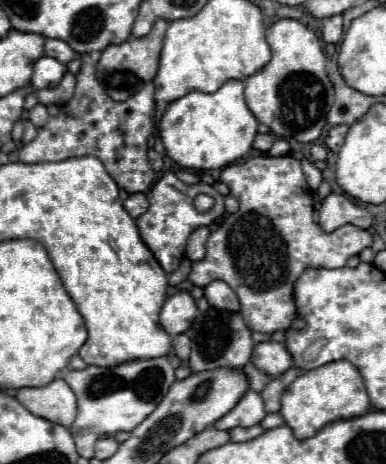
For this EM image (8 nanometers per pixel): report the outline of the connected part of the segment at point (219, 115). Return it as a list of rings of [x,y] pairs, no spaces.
[[[228,81],[216,93],[190,91],[168,105],[160,119],[160,137],[166,155],[184,169],[224,169],[246,157],[258,133],[258,121],[244,103],[244,83]]]

